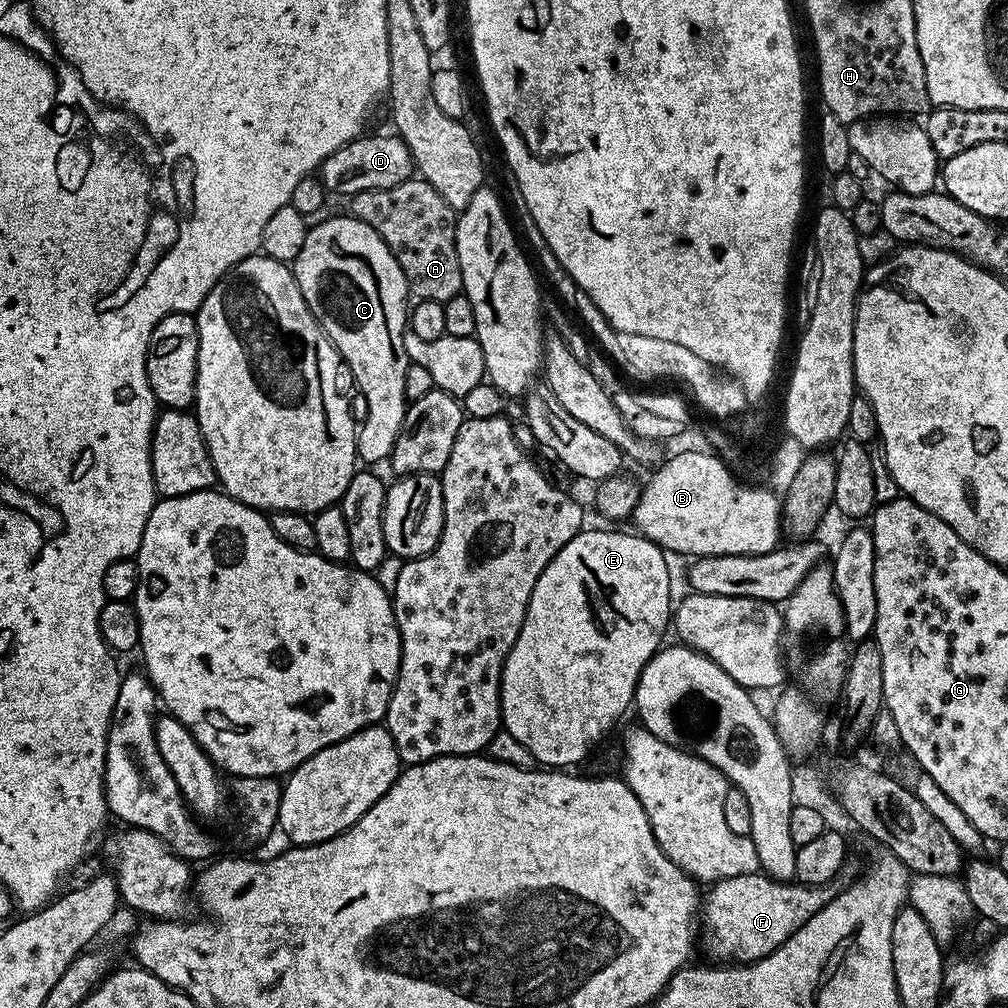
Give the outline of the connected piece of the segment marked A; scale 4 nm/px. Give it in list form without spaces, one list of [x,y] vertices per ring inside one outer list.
[[[409,178],[398,186],[359,192],[351,197],[350,204],[351,215],[369,224],[390,246],[390,254],[402,266],[409,297],[443,305],[463,293],[462,266],[456,249],[457,213],[434,186],[419,178]]]

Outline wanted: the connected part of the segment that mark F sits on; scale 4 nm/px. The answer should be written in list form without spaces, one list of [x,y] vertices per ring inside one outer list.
[[[760,872],[717,880],[707,891],[702,900],[702,948],[704,944],[712,959],[709,961],[731,962],[736,966],[753,964],[778,950],[837,893],[832,884],[805,886],[774,880]]]

